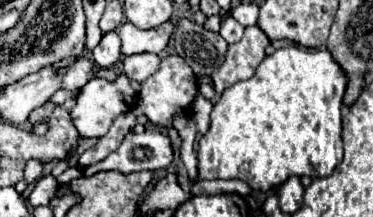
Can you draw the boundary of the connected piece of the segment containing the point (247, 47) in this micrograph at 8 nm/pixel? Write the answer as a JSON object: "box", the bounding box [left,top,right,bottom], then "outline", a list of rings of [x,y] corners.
{"box":[211,26,269,94],"outline":[[[249,26],[245,28],[245,34],[239,42],[231,44],[227,50],[227,58],[217,68],[211,78],[215,90],[221,94],[229,86],[233,86],[239,80],[249,80],[261,60],[265,58],[265,48],[269,46],[269,38],[259,26]]]}

